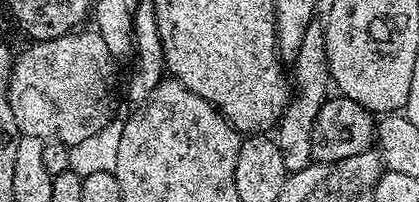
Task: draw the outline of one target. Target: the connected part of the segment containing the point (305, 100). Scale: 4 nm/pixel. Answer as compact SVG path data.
M314 21L305 31L304 42L301 43L297 59L291 65L291 69L293 69L293 71L291 70L291 79L294 83L293 94L290 96L275 129L278 151L281 153L281 159L284 160L288 174L296 173L312 164L313 123L316 122L317 112L324 105L331 89L332 80L328 71L328 53L325 51L323 26L322 22Z

